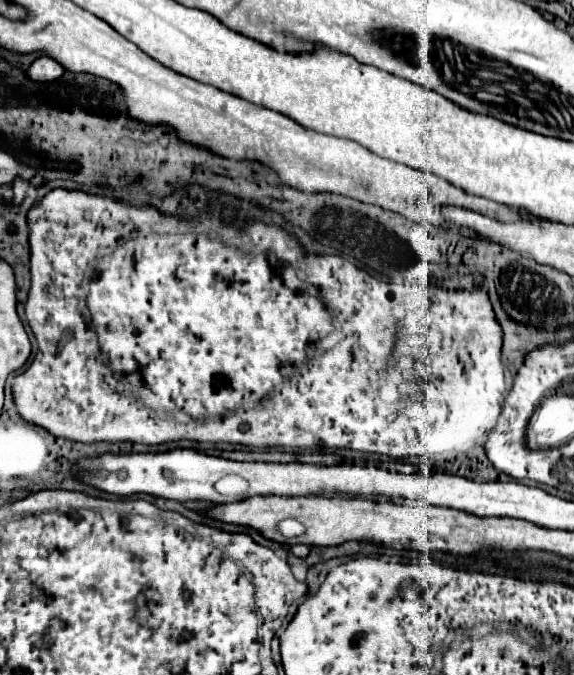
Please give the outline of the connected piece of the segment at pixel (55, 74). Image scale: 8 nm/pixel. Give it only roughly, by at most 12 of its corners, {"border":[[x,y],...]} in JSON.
{"border":[[39,57],[25,73],[35,83],[57,81],[65,71]]}

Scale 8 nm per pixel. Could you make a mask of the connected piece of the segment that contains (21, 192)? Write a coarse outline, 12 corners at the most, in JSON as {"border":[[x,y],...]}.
{"border":[[19,176],[13,181],[13,205],[26,197],[29,183]]}

